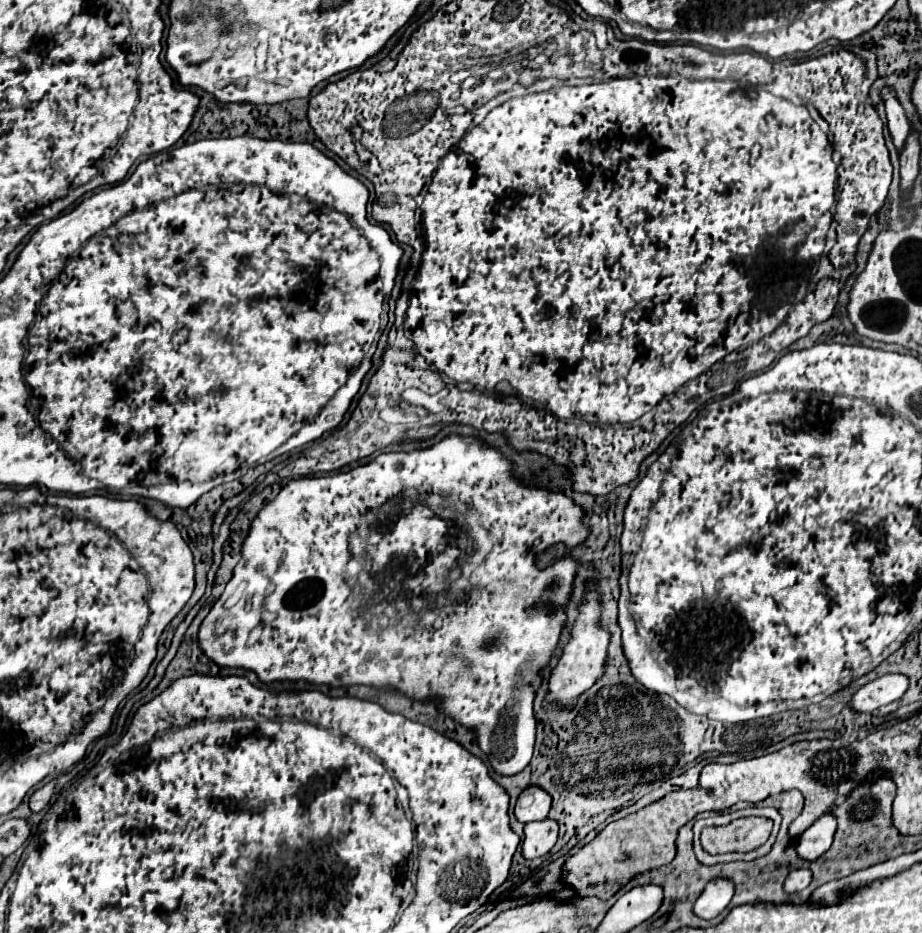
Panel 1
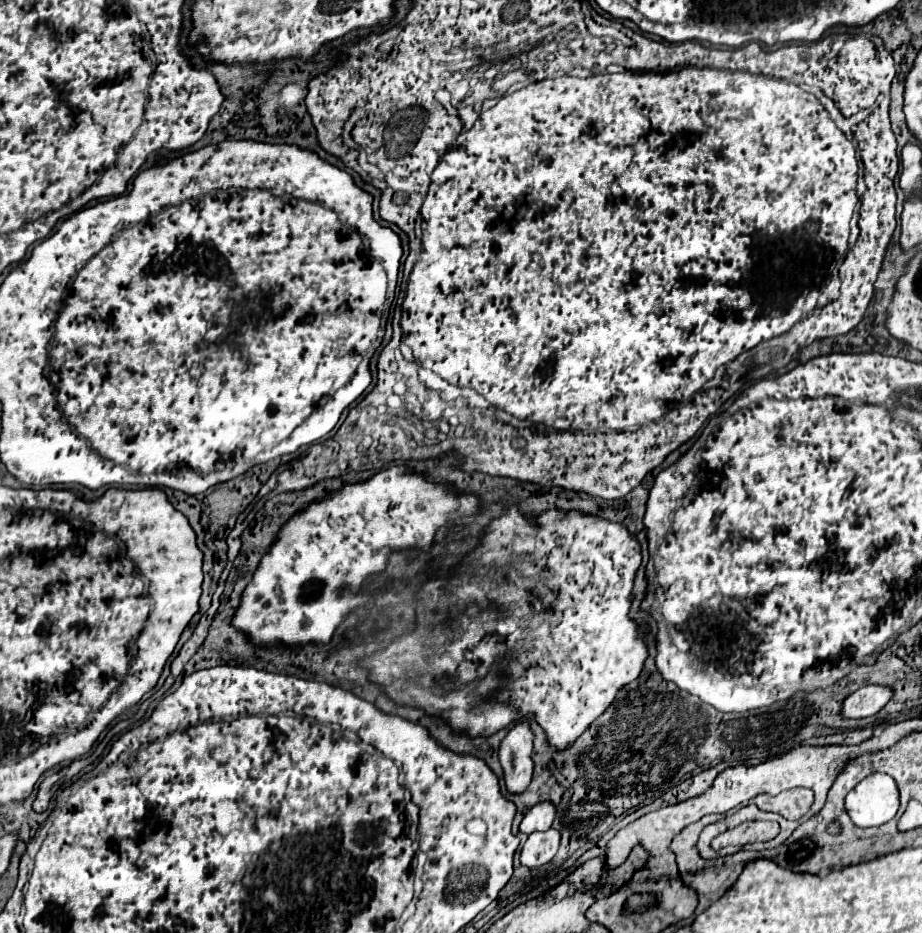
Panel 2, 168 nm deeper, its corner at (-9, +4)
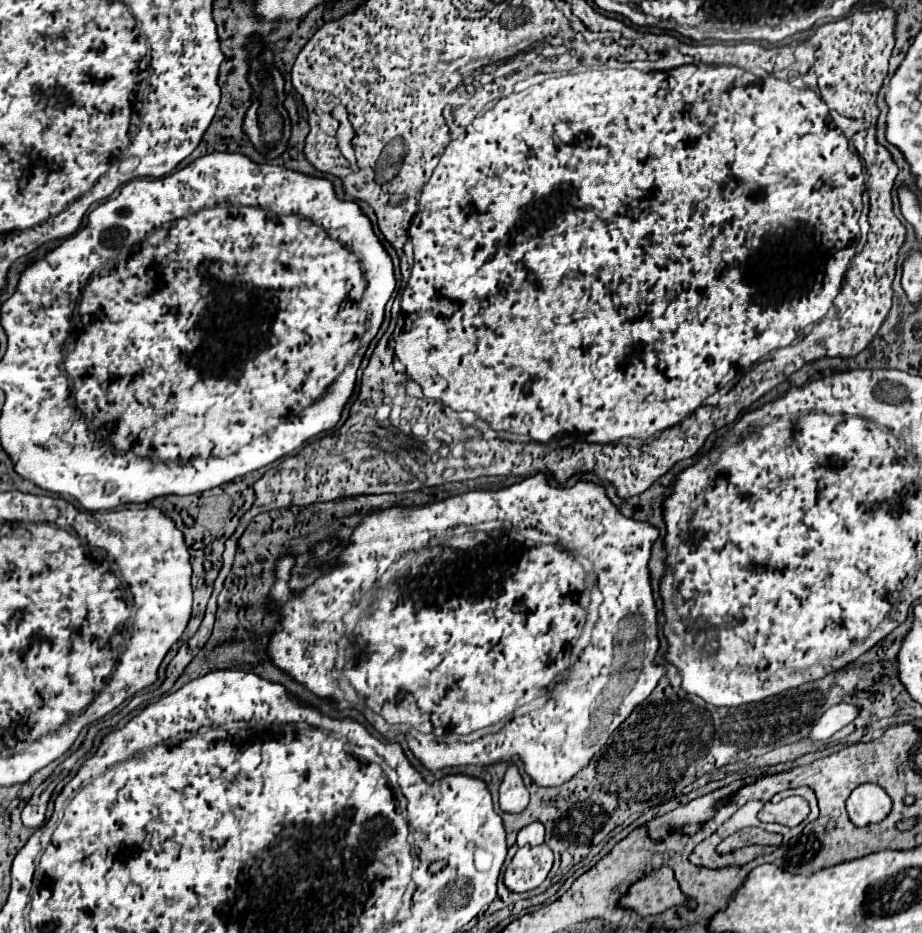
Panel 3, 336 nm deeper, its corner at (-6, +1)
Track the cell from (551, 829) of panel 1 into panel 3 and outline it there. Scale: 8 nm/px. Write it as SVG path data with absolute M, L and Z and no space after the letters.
M547 844L523 846L513 856L505 870L505 884L513 892L527 892L537 888L553 866L553 852Z

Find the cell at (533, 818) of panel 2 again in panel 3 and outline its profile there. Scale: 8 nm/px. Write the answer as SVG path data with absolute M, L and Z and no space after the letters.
M531 822L531 824L527 824L525 828L519 830L519 834L517 834L517 844L519 844L519 846L525 846L525 844L539 846L539 844L543 844L543 836L545 836L543 824L541 824L541 822Z

